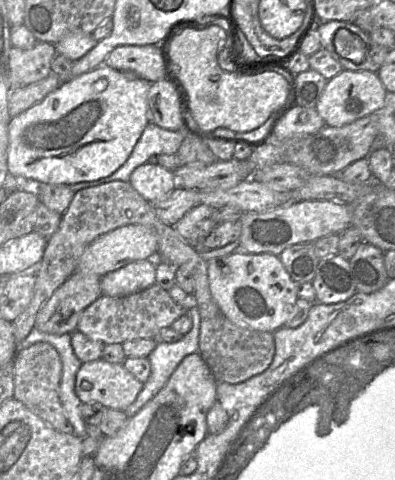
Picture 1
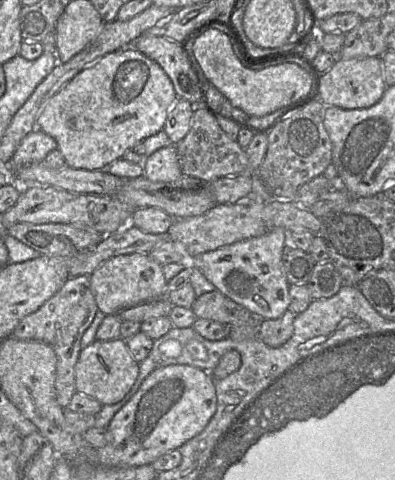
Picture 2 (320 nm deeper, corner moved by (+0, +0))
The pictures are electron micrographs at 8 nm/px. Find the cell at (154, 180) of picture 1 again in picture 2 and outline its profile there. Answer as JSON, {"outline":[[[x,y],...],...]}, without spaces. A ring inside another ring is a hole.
{"outline":[[[175,145],[155,151],[143,162],[143,176],[152,182],[173,182],[182,175]]]}

